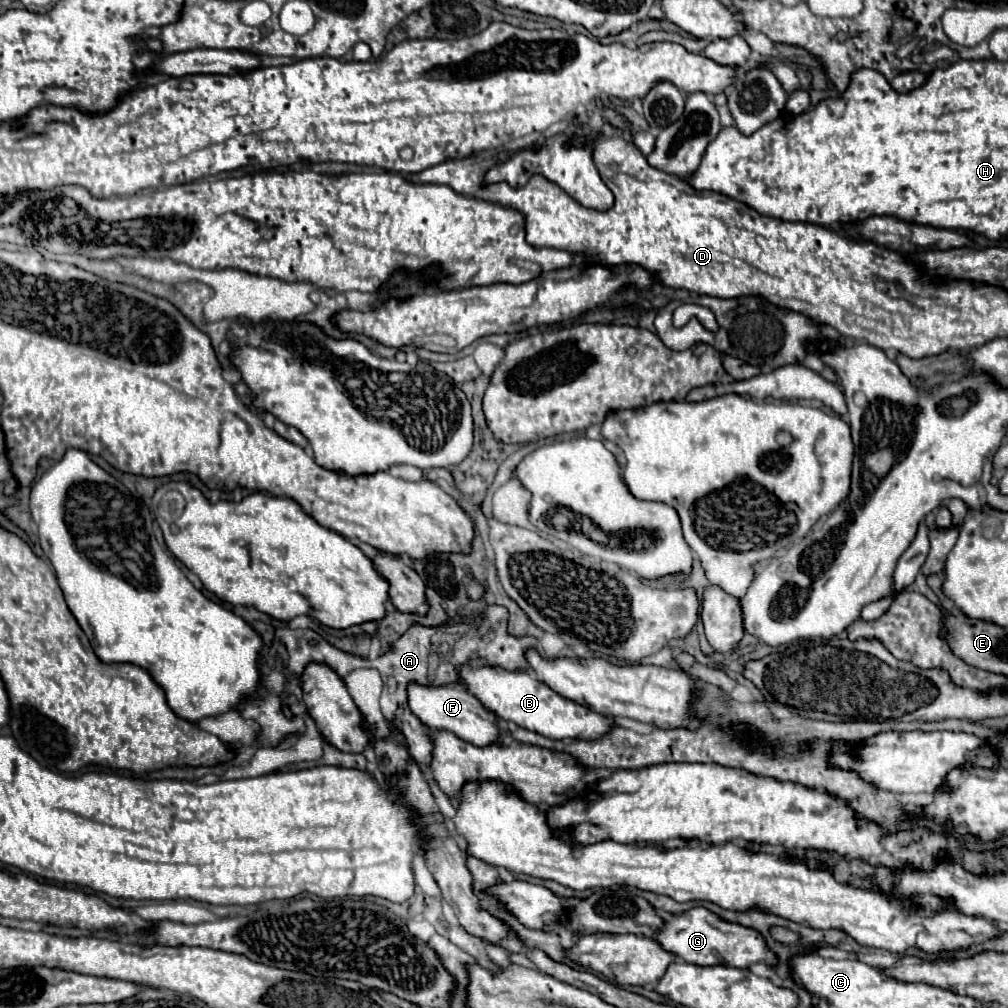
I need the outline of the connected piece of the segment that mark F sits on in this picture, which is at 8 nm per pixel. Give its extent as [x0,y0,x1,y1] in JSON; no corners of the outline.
[407,682,499,746]

